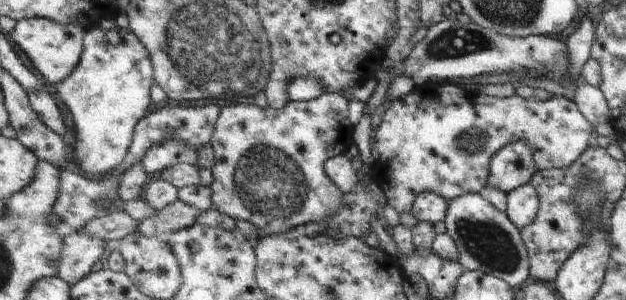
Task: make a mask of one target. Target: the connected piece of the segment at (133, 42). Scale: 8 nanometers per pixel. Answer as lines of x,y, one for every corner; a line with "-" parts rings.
103,23
101,27
91,27
89,35
85,37
85,55
79,67
73,71
69,79
57,85
59,97
67,105
73,115
77,127
77,163
81,173
101,177
111,173
121,161
125,159
129,147
133,147
133,139
137,135
137,125
147,115
149,107
153,105
153,87
157,85
155,65
149,49
141,43
141,39
129,27
119,27
115,23

